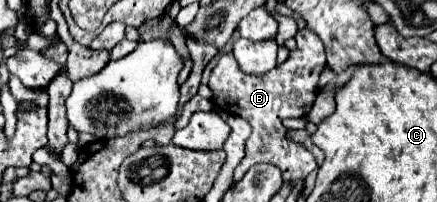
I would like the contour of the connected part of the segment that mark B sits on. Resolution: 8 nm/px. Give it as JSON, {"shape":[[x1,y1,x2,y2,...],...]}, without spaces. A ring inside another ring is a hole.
{"shape":[[300,30,296,34,296,40,298,40,298,46,296,50,290,52,288,60,266,74,260,74,260,76,244,74,230,52,218,58,210,74,208,86,214,92,212,102,218,104,220,110,238,114,252,124,252,134,246,140,246,156,234,170,234,182,242,180,242,174,246,174,246,170,258,162,270,162,278,166,286,182,306,178,312,170,316,170,314,156,286,136,286,128,282,126,282,120,308,114,318,92,320,72,326,66,326,54,324,54,322,40,310,30]]}

